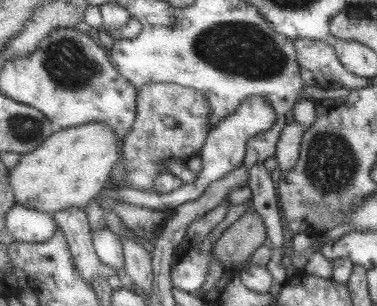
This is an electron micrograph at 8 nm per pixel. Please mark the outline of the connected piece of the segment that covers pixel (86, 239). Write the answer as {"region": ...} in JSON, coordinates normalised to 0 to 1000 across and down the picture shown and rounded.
{"region":[[[194,676],[146,703],[154,732],[183,778],[204,876],[220,892],[225,915],[252,931],[252,912],[263,905],[286,918],[302,905],[310,882],[276,859],[257,820],[249,742],[228,683]]]}

